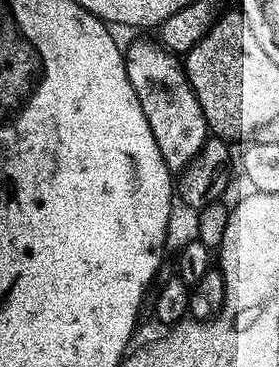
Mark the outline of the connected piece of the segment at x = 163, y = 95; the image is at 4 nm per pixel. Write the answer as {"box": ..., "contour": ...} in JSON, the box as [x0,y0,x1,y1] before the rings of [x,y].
{"box":[125,37,209,173],"contour":[[[136,37],[125,50],[127,76],[145,109],[145,121],[153,129],[153,141],[161,149],[161,157],[172,173],[179,173],[190,165],[209,138],[209,128],[199,98],[187,79],[184,60],[154,39]]]}

